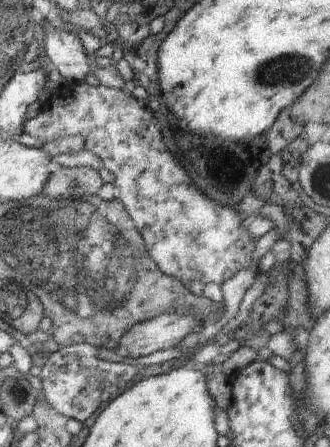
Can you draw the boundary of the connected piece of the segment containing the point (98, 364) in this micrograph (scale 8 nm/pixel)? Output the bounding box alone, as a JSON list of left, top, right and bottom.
[39,343,140,422]

